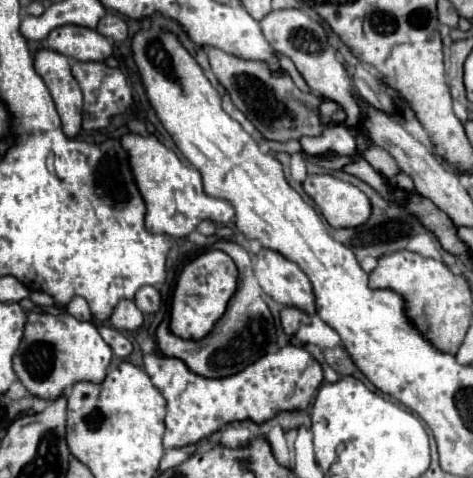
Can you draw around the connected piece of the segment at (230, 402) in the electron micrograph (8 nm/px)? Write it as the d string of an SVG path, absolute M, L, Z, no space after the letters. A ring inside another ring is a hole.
M293 345L265 354L241 372L221 379L221 383L213 383L211 379L193 373L181 359L165 357L159 351L145 355L143 363L153 385L167 401L165 447L197 443L233 421L251 419L259 425L285 411L303 411L323 383L323 367L303 347Z

